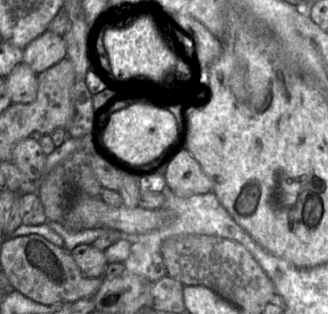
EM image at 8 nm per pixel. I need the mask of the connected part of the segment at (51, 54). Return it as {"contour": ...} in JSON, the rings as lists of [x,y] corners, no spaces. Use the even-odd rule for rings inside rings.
{"contour":[[[46,31],[26,46],[22,62],[39,75],[65,59],[66,55],[64,37]]]}

